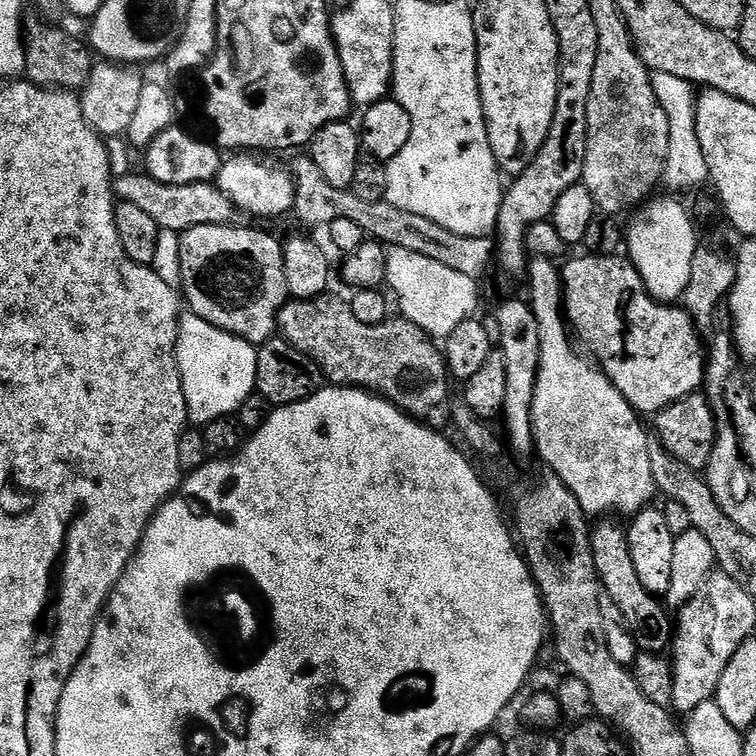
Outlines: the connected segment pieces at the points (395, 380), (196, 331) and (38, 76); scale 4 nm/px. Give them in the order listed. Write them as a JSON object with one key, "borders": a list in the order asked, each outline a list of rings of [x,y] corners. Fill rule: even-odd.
{"borders":[[[[333,294],[316,296],[313,300],[289,299],[280,311],[278,332],[283,339],[302,354],[306,354],[324,371],[325,381],[332,386],[346,388],[362,388],[382,399],[390,401],[395,408],[400,408],[413,420],[436,422],[432,420],[448,420],[450,403],[448,404],[448,382],[450,375],[445,363],[445,353],[435,348],[433,337],[418,326],[403,318],[388,318],[380,325],[363,325],[354,318],[354,311],[347,299],[339,300]]],[[[193,319],[191,323],[192,326],[181,325],[176,339],[176,365],[186,394],[189,421],[203,426],[223,416],[235,417],[243,403],[256,392],[257,345],[204,320]]],[[[34,12],[23,17],[25,77],[29,83],[40,87],[77,91],[87,85],[94,58],[89,45],[83,39],[81,41],[62,28],[46,22],[42,16]]]]}

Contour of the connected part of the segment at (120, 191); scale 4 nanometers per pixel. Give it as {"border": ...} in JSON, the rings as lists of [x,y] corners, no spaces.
{"border":[[[147,173],[120,175],[113,183],[115,197],[123,203],[139,206],[157,225],[168,233],[183,234],[198,225],[235,225],[240,218],[239,209],[217,185],[191,183],[190,186],[174,186],[160,183]]]}

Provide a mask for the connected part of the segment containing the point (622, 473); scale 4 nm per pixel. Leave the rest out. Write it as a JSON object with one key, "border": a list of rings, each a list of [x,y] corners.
{"border":[[[533,257],[529,261],[526,276],[530,282],[528,303],[538,322],[539,338],[538,370],[532,399],[532,438],[535,451],[540,451],[541,458],[548,463],[547,467],[556,473],[570,494],[578,498],[585,516],[604,518],[616,514],[612,512],[621,512],[625,518],[631,518],[653,503],[652,492],[657,491],[650,470],[650,437],[644,433],[636,409],[626,402],[612,381],[587,355],[579,356],[572,348],[570,330],[564,315],[563,281],[559,267],[551,260]]]}

